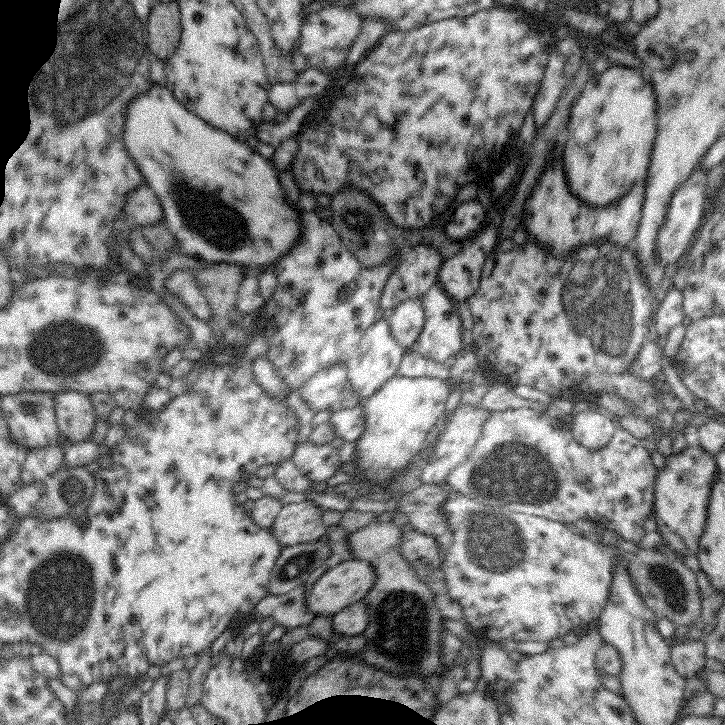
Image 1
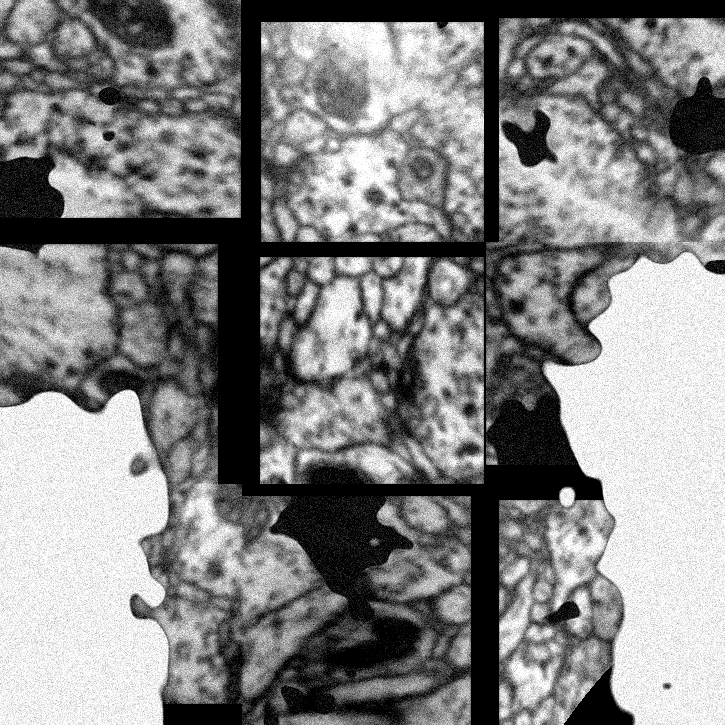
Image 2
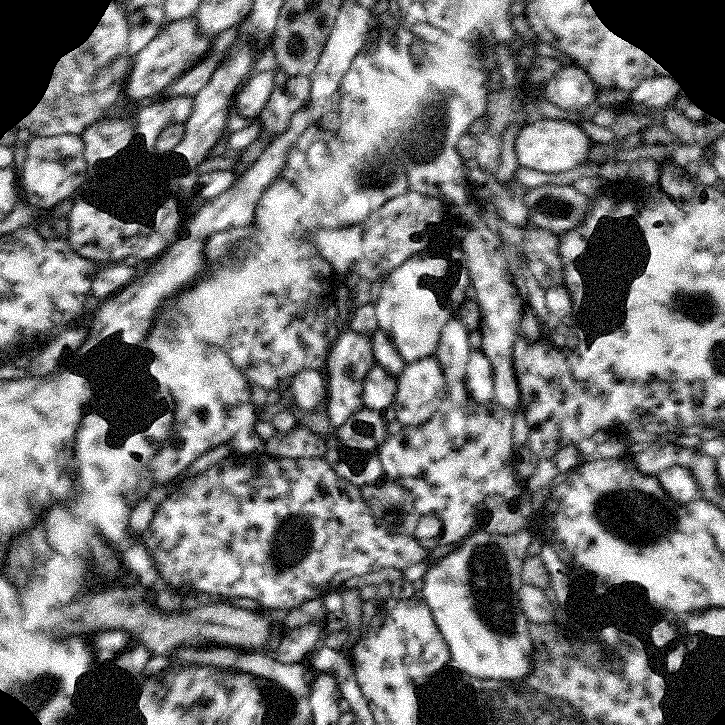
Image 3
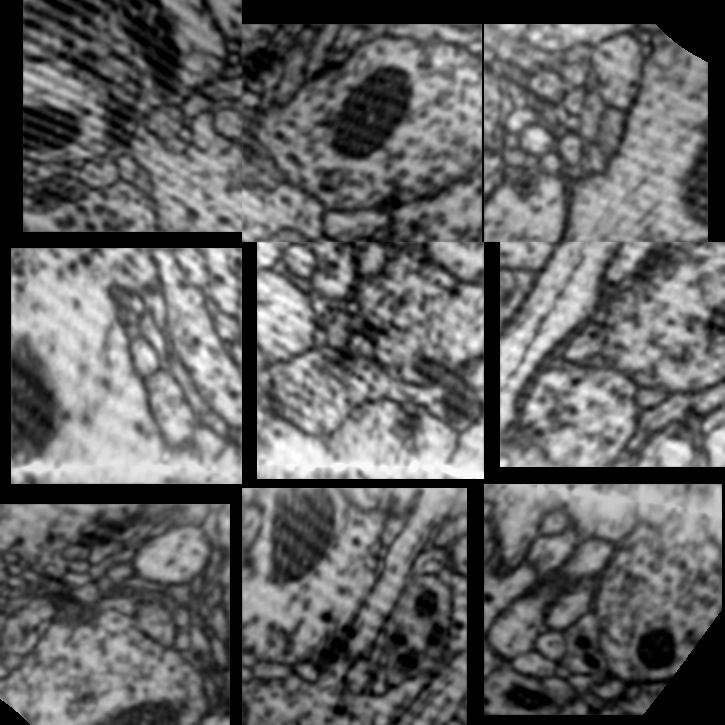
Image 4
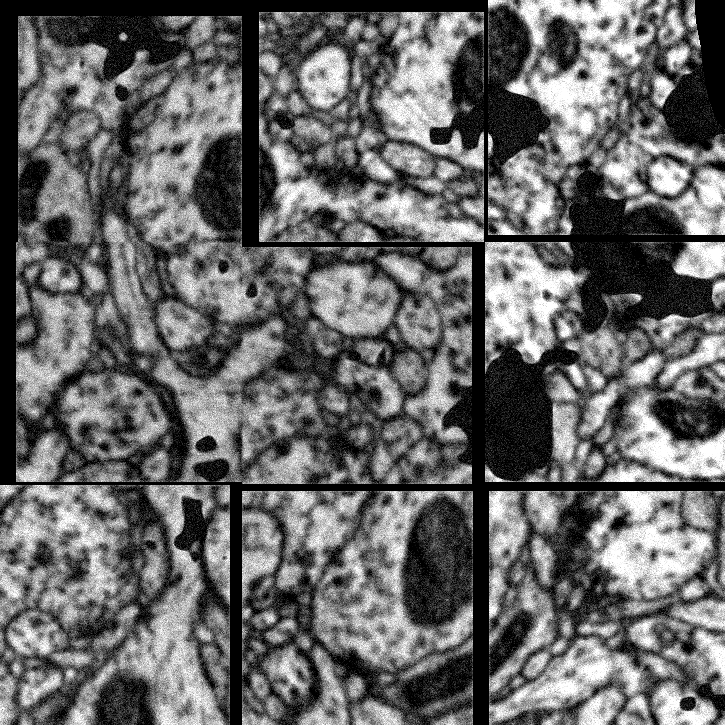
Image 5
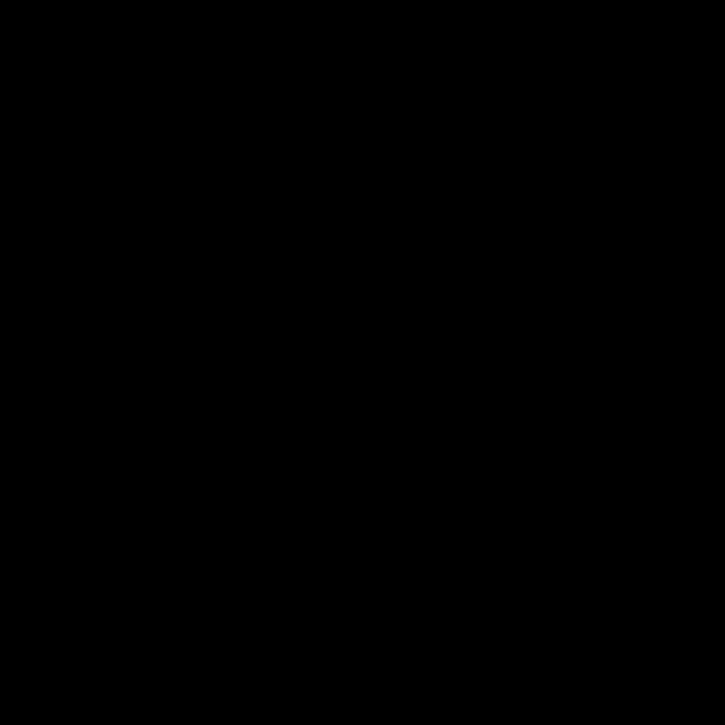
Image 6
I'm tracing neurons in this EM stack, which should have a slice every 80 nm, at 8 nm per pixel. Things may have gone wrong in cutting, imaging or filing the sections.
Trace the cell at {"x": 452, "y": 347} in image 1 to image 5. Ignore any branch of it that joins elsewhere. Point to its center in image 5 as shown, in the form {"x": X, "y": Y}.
{"x": 377, "y": 389}

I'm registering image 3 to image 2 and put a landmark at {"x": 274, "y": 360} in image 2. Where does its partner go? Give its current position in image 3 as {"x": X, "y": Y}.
{"x": 473, "y": 247}

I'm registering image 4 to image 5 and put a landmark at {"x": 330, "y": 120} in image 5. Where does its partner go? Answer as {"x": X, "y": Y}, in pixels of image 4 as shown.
{"x": 210, "y": 517}

